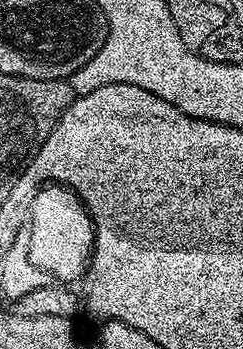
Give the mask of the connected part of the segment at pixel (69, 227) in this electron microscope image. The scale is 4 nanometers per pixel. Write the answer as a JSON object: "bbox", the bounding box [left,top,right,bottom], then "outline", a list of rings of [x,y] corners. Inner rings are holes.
{"bbox":[27,183,98,277],"outline":[[[49,183],[47,193],[41,194],[32,200],[32,206],[27,208],[27,217],[34,217],[32,225],[32,249],[38,253],[56,251],[56,259],[38,257],[38,269],[54,269],[54,275],[62,277],[82,277],[82,269],[90,269],[90,253],[98,250],[98,237],[96,235],[96,215],[86,211],[78,199],[63,196],[61,207],[55,207],[57,197],[62,196],[62,189],[54,189],[54,184]]]}

